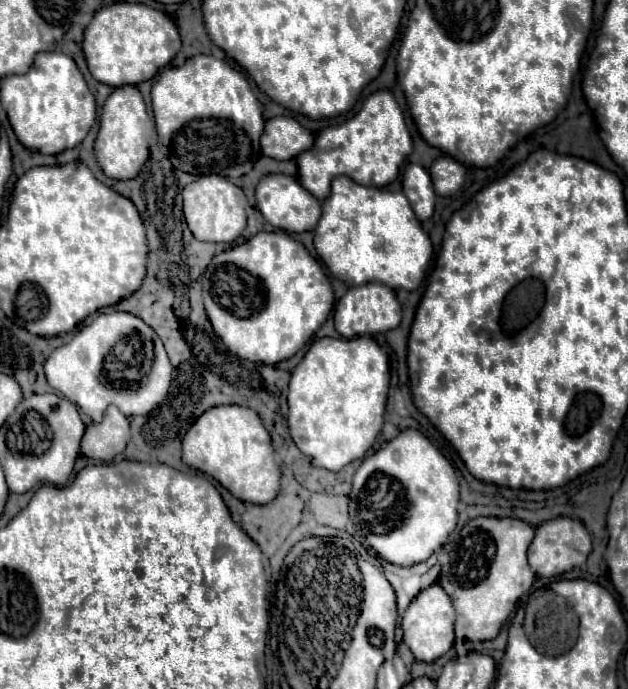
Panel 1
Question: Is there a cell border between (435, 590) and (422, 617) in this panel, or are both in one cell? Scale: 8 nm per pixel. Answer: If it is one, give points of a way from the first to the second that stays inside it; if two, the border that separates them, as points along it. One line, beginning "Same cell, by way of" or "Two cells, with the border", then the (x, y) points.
Same cell, by way of (425, 601)

